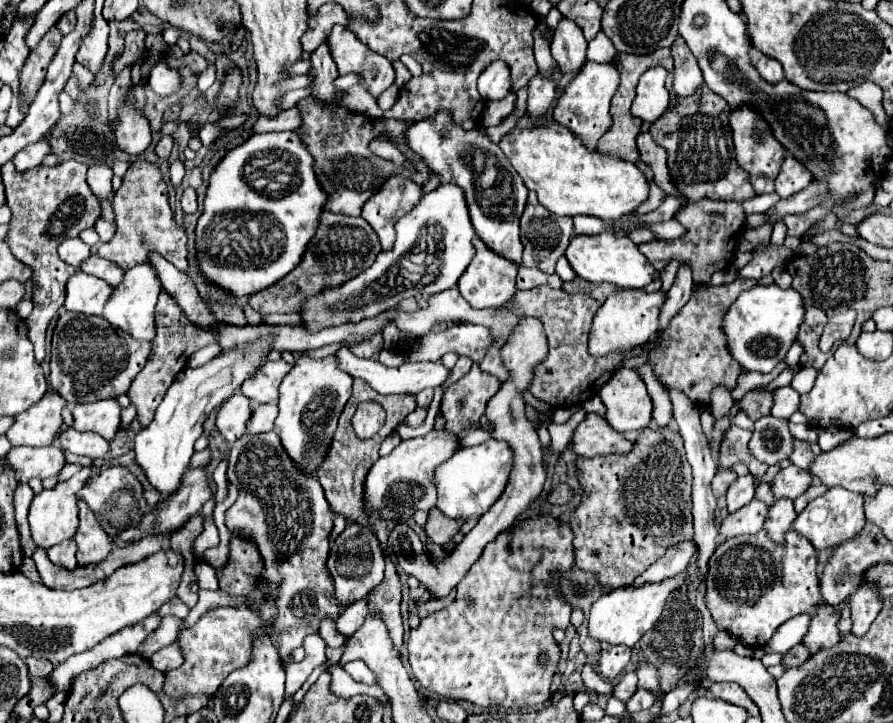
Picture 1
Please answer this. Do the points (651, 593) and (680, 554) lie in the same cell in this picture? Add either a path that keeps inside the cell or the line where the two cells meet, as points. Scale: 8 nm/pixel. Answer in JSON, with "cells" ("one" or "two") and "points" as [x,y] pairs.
{"cells":"two","points":[[630,587],[639,588],[642,587],[645,583],[662,583],[664,582],[664,580],[673,578],[674,576],[677,576],[678,574],[685,572]]}

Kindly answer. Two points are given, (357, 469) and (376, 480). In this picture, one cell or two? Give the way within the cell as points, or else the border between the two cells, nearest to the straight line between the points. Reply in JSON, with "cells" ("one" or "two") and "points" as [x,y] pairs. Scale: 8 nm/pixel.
{"cells":"two","points":[[373,465],[366,476],[364,486],[363,499],[366,514],[367,517],[375,514],[381,521],[386,521],[390,526]]}

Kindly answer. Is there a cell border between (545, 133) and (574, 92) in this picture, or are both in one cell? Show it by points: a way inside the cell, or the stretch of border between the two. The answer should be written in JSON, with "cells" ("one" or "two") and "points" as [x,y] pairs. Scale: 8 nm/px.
{"cells":"two","points":[[553,121],[568,128],[576,138],[582,141],[582,144],[590,152],[597,151]]}

